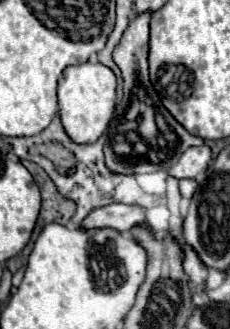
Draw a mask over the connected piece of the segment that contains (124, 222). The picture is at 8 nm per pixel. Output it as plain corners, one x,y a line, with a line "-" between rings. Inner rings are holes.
108,204
102,208
94,208
80,222
82,230
90,228
114,228
120,232
128,232
136,224
144,224
146,216
140,208
128,204

